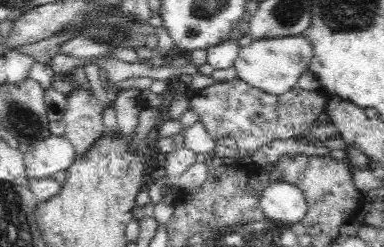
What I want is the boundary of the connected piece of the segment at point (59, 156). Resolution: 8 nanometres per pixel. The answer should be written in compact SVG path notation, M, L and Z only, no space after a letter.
M51 135L29 147L24 154L26 176L29 180L41 180L72 166L77 160L74 147L66 135Z

